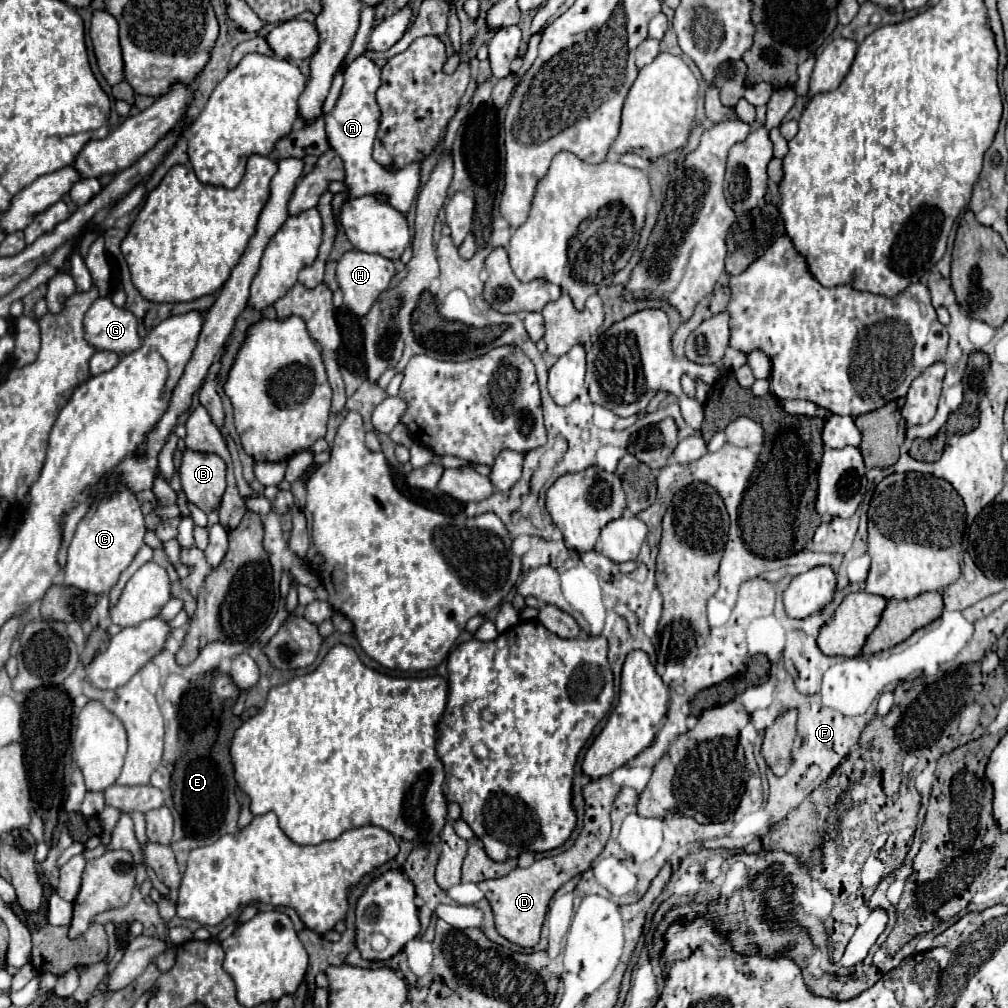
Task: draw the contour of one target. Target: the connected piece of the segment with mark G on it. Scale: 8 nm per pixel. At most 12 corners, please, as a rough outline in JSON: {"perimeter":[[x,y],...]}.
{"perimeter":[[98,297],[84,315],[96,351],[132,353],[142,345],[134,313]]}

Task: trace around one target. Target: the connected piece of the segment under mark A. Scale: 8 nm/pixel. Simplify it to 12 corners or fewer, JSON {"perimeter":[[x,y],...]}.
{"perimeter":[[366,55],[344,71],[324,117],[352,197],[380,193],[408,213],[420,163],[388,171],[372,159],[380,67]]}

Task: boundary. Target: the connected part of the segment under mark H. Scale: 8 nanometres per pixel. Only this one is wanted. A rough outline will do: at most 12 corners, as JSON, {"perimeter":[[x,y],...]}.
{"perimeter":[[346,251],[336,267],[344,305],[366,315],[386,291],[394,263]]}

